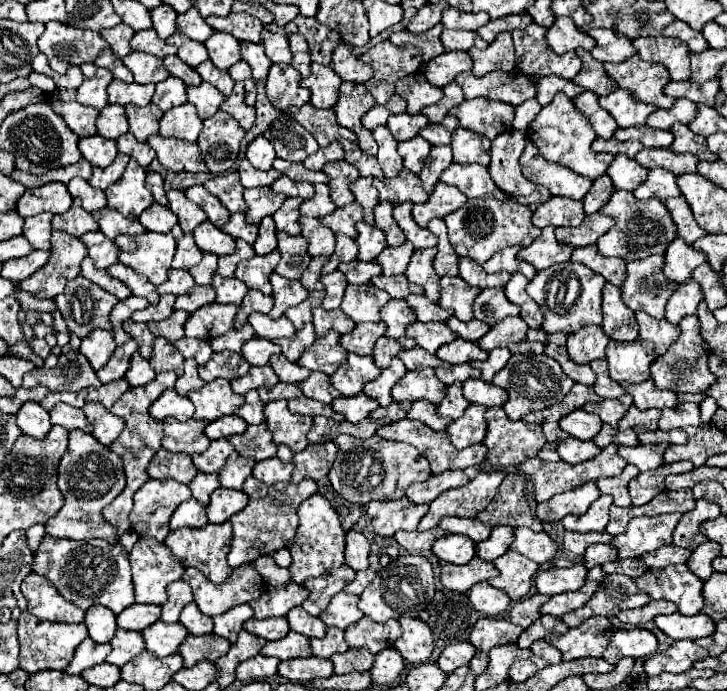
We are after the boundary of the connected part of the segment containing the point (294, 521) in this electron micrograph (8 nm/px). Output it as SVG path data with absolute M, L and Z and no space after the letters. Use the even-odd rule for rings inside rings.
M249 476L243 484L243 492L249 496L249 504L243 508L243 512L237 512L235 516L231 516L231 524L233 524L233 542L229 552L231 568L239 568L241 564L249 564L259 556L267 556L285 548L295 536L295 530L299 524L297 508L305 498L317 492L317 484L315 480L305 478L299 484L285 486L283 482L277 482L267 486L259 482L255 476Z

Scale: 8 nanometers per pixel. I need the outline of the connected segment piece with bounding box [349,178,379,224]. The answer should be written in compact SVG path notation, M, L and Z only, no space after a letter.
M357 178L349 184L349 190L355 196L355 202L363 208L363 222L373 224L373 208L377 206L377 188L373 186L373 178Z

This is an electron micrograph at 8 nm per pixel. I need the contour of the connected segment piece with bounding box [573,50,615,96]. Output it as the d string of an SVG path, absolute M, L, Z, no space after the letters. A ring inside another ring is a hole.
M577 50L577 56L581 58L583 68L573 78L575 84L583 86L585 90L595 92L597 96L607 96L609 92L615 90L615 82L605 76L605 70L603 70L603 64L601 62L593 60L593 56L587 50Z

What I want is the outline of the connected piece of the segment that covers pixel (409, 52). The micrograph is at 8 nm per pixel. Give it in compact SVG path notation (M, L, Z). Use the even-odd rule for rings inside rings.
M383 40L359 56L361 62L369 64L375 72L373 78L365 82L367 90L373 94L377 104L385 104L395 92L395 80L419 70L423 64L415 46L393 46Z

